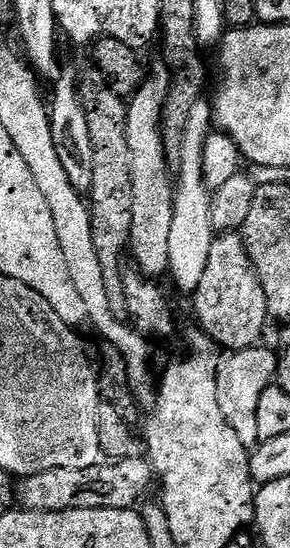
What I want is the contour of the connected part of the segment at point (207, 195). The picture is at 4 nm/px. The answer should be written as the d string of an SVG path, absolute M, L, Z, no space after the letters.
M205 99L197 101L191 107L190 118L184 132L183 148L180 151L180 163L177 166L177 180L175 183L175 216L171 223L170 232L170 278L173 277L178 289L186 295L195 293L203 274L207 269L207 262L213 246L215 230L211 219L213 206L212 190L209 190L203 175L203 153L206 139L213 131L212 104Z

